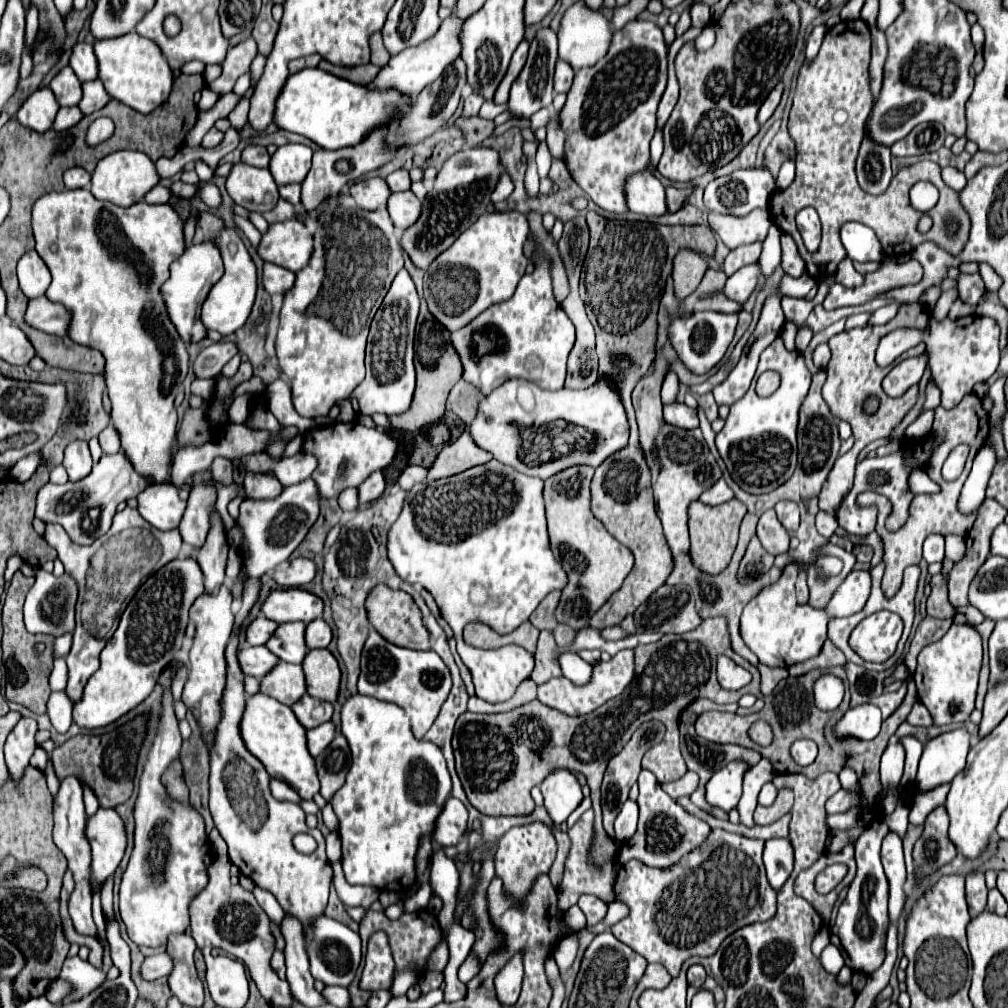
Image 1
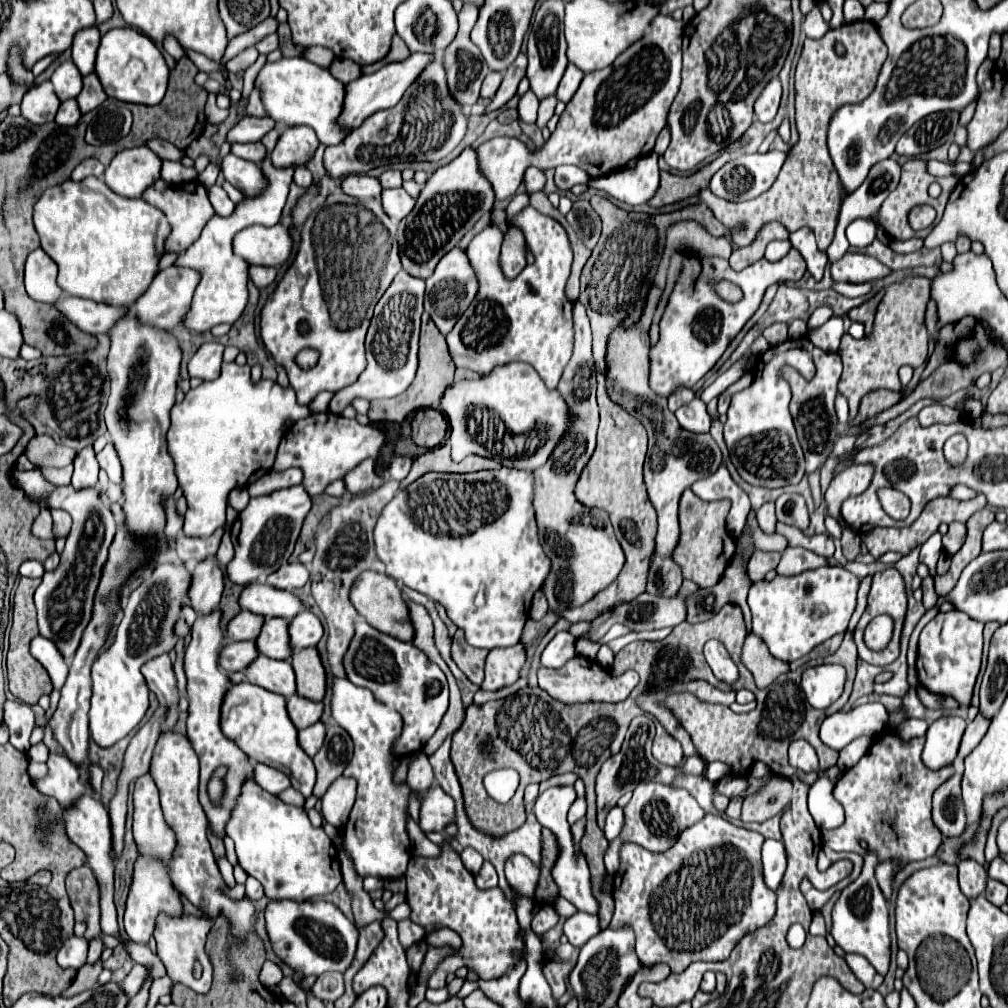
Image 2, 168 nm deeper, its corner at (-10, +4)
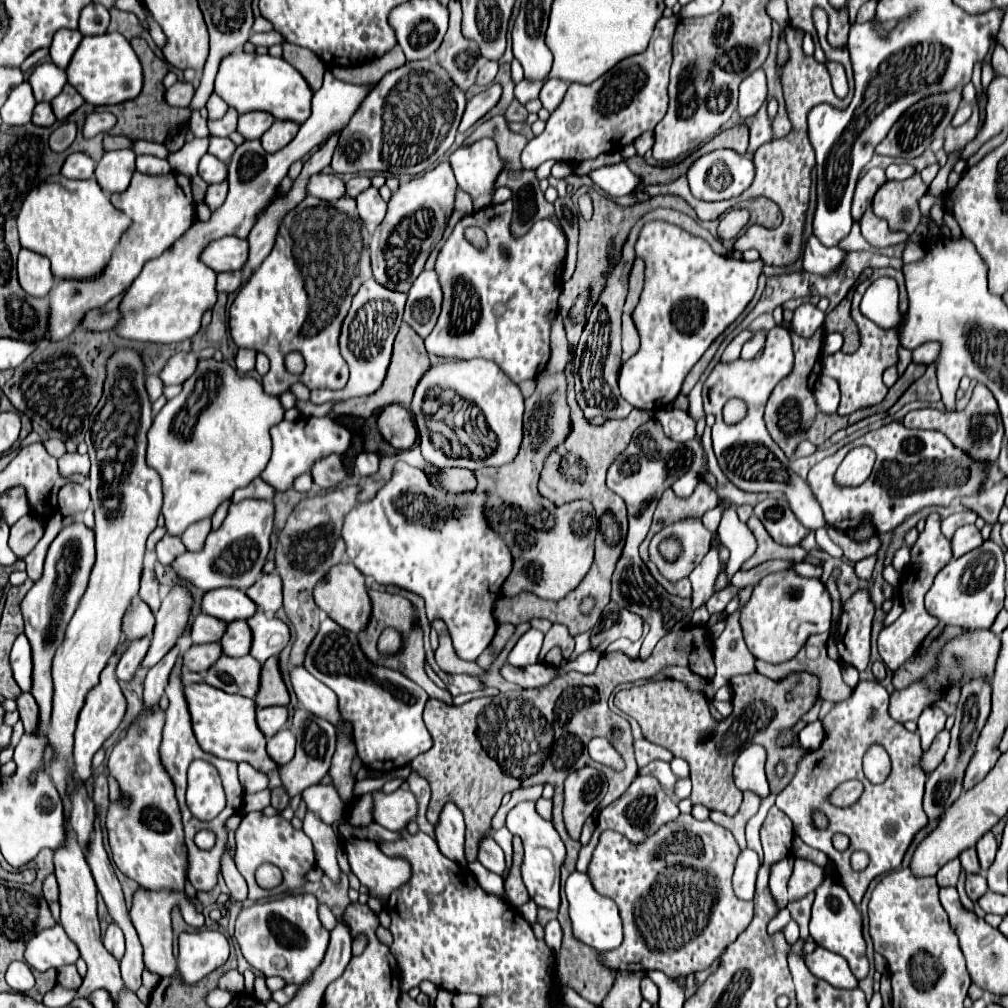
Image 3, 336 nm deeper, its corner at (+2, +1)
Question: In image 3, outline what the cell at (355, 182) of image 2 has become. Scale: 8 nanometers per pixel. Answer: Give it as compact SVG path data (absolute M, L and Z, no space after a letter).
M317 173L317 177L311 177L311 181L307 181L307 195L321 197L325 201L337 201L345 195L345 183L335 175Z

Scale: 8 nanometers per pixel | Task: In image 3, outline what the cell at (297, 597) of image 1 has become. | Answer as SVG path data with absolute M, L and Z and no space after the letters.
M223 587L207 591L203 595L201 611L229 623L237 619L249 619L257 611L257 605L243 591L233 587Z

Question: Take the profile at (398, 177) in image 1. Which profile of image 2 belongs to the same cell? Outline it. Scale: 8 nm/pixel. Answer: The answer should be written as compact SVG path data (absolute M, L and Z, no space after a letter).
M387 170L379 176L381 180L381 186L383 188L399 188L403 186L403 178L401 178L401 172L399 170Z

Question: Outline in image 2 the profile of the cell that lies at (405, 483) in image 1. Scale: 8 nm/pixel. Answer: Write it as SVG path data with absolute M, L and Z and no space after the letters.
M395 456L393 460L391 460L391 464L389 464L389 474L397 480L397 482L401 482L407 474L409 474L409 470L411 470L411 458L405 458L405 456Z

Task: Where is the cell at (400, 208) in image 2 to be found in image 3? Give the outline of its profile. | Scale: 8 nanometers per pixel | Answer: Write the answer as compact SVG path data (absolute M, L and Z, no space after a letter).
M369 187L363 193L359 193L359 197L355 197L355 201L357 201L357 213L363 223L369 223L369 225L381 223L385 211L387 211L387 203L381 199L381 195L375 187Z

